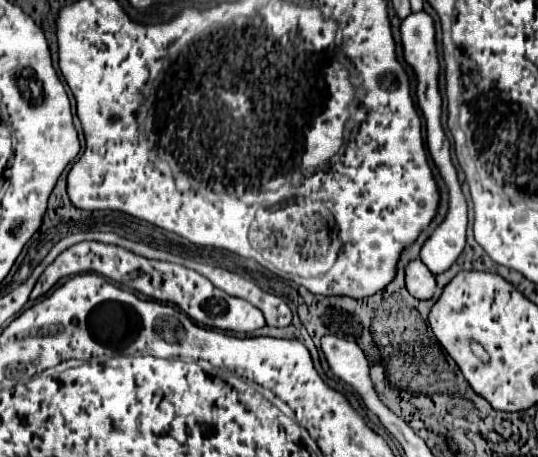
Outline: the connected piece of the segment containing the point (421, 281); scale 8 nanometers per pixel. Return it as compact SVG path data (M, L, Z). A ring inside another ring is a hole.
M410 260L404 268L406 274L406 288L414 298L426 300L434 294L436 280L434 274L422 264L422 260Z

